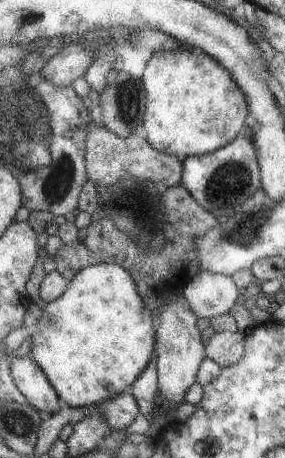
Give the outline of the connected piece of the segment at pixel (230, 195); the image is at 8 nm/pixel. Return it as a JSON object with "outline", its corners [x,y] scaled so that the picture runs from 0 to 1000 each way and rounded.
{"outline":[[[842,297],[740,336],[677,341],[646,356],[649,373],[635,404],[674,421],[691,443],[772,480],[867,452],[881,430],[912,410],[898,323],[881,306]]]}

